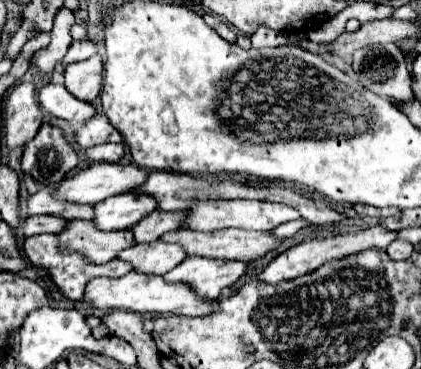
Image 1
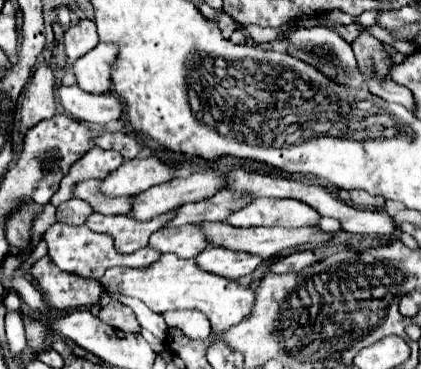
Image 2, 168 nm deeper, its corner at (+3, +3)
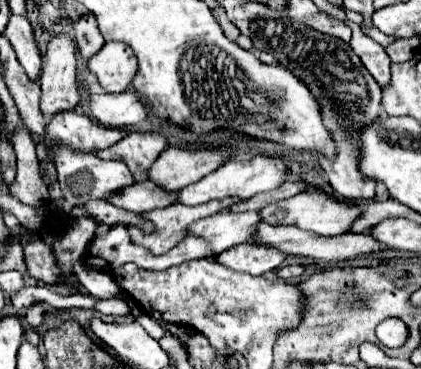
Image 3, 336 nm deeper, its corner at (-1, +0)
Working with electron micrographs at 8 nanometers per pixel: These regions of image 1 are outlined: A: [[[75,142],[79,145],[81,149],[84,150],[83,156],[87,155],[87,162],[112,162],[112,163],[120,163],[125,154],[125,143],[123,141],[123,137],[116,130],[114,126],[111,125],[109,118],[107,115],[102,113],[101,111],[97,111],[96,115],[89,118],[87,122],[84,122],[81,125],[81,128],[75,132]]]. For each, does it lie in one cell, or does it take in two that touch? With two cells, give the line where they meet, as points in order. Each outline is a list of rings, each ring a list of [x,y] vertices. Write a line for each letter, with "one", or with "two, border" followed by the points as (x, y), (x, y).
A: two, border (123, 142), (108, 141), (83, 149)

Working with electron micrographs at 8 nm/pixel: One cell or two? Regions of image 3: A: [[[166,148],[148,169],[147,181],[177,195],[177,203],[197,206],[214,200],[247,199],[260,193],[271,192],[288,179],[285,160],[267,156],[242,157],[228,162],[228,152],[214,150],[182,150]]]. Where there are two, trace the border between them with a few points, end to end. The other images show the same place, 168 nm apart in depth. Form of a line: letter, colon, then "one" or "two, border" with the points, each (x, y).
A: two, border (226, 162), (221, 163), (194, 183), (189, 183), (174, 192)

